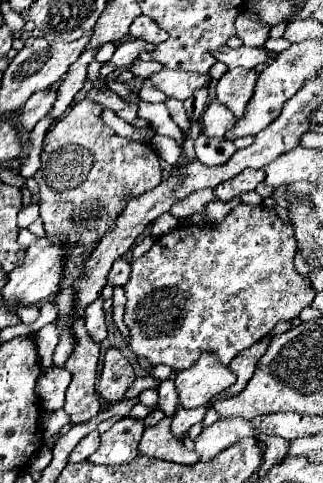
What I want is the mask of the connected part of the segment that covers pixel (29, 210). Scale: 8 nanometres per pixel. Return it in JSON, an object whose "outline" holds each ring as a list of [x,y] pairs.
{"outline":[[[31,199],[31,203],[25,205],[25,207],[19,211],[19,215],[17,215],[17,225],[23,229],[23,227],[27,227],[29,223],[33,223],[37,217],[39,217],[39,203],[37,203],[35,199]]]}

